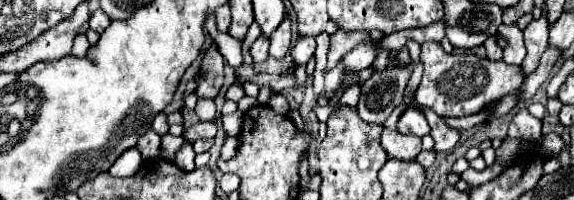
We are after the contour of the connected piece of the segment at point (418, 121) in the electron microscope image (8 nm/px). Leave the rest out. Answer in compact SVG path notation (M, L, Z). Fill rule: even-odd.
M409 106L397 122L397 132L399 134L415 134L415 136L429 134L429 126L427 126L427 120L423 118L423 112Z

